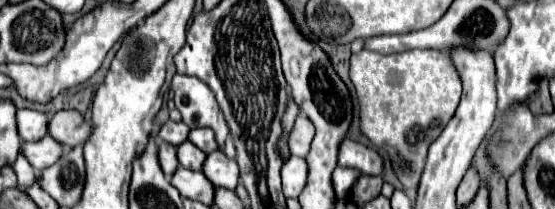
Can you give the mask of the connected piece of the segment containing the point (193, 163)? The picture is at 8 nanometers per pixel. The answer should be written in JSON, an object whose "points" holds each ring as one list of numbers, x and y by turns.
{"points":[[183,142,183,144,177,148,177,158,179,158,179,164,181,164,183,168,201,170,201,168,203,168,203,160,207,158,207,154,205,154,205,152,199,152,199,148,195,148,195,144]]}

